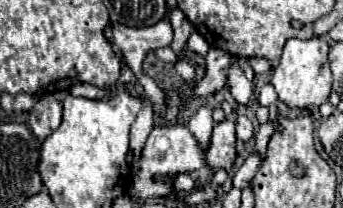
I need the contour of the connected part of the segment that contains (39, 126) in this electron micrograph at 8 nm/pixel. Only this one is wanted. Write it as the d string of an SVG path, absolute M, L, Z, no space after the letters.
M44 94L38 104L30 110L30 128L32 133L38 136L38 140L46 140L52 132L48 132L48 128L56 128L62 120L62 104Z

